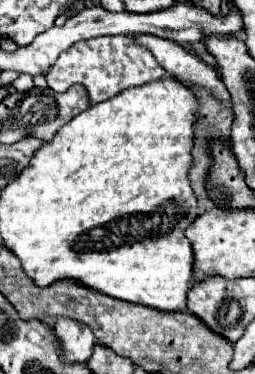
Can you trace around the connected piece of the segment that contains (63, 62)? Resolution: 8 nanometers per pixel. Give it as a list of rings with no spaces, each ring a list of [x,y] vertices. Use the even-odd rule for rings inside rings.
[[[110,35],[110,37],[94,37],[94,39],[78,41],[70,49],[62,51],[54,67],[48,71],[46,79],[48,79],[48,87],[58,93],[70,89],[74,83],[80,83],[86,87],[90,101],[100,103],[116,97],[124,89],[150,83],[162,78],[165,74],[166,71],[156,59],[142,47],[134,45],[130,37]]]

